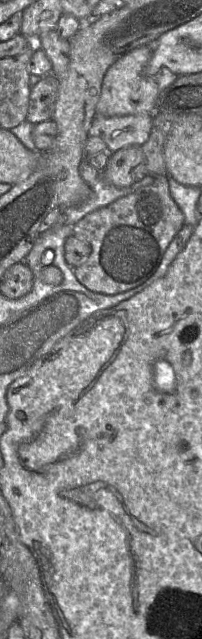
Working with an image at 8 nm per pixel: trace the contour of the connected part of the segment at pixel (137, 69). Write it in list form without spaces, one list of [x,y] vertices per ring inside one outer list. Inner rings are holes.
[[[152,45],[140,46],[123,55],[109,67],[103,79],[96,114],[106,117],[151,115],[154,118],[158,95],[170,86],[178,76],[166,68],[161,69],[154,76],[146,75],[145,70],[153,51]]]

